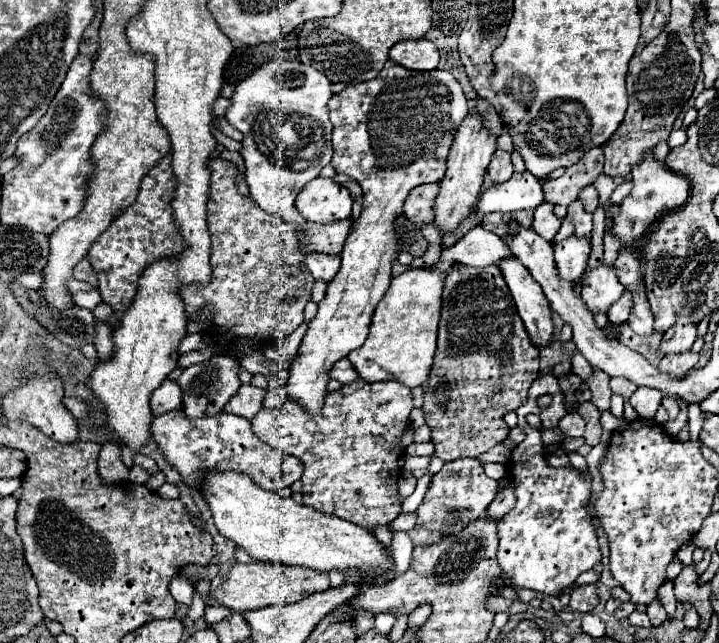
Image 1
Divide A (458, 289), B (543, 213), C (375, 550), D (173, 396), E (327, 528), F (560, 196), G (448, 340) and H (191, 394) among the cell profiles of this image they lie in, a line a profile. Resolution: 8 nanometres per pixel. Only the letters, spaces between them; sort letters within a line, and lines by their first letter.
A G
B
C E
D
F
H

